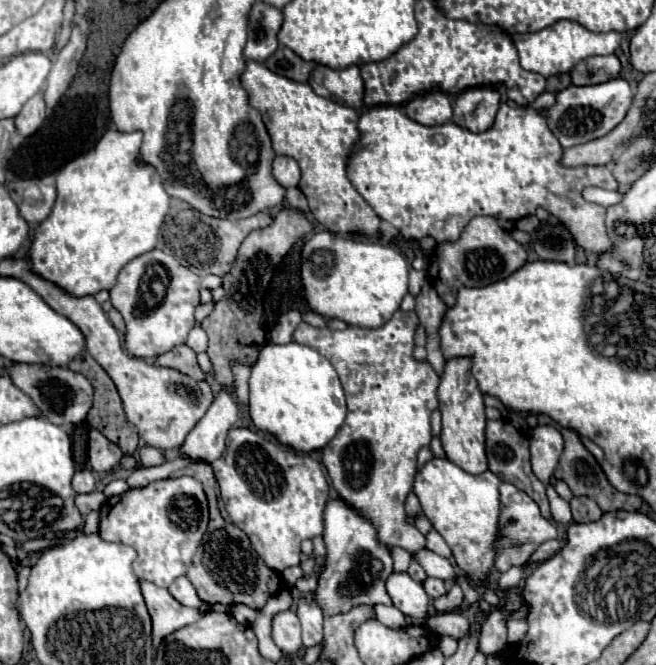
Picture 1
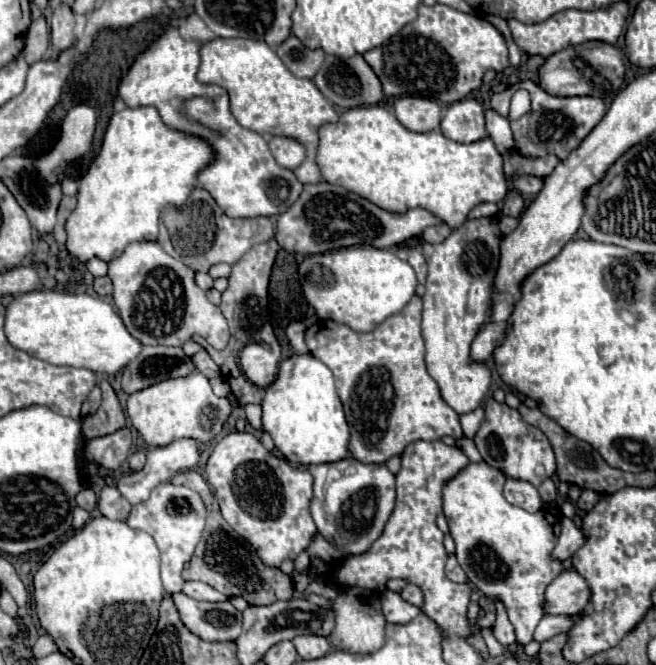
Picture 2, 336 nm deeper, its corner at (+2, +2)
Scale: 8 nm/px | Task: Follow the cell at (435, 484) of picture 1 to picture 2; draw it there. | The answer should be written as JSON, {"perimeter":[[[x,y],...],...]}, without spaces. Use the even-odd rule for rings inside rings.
{"perimeter":[[[485,462],[469,464],[457,476],[453,476],[443,484],[443,514],[447,518],[449,532],[457,546],[455,550],[457,562],[467,574],[471,586],[481,590],[491,600],[495,598],[503,600],[507,608],[507,616],[515,628],[517,642],[525,646],[533,640],[533,630],[543,618],[541,606],[543,606],[545,586],[563,572],[561,562],[551,560],[549,556],[551,550],[555,548],[559,526],[557,526],[557,518],[551,516],[547,510],[539,510],[531,514],[531,512],[525,512],[523,508],[509,504],[503,498],[503,484],[505,484],[505,474],[499,472],[497,468],[491,468]]]}

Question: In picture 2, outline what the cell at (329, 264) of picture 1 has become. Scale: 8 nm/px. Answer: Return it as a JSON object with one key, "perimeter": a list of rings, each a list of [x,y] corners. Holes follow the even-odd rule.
{"perimeter":[[[351,246],[319,256],[305,256],[299,264],[301,288],[307,302],[323,320],[347,324],[355,332],[371,332],[391,314],[397,314],[415,294],[413,268],[393,252],[375,246]]]}

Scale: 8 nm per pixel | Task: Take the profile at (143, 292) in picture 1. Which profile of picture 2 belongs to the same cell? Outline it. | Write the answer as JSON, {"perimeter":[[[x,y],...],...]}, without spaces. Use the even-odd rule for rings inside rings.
{"perimeter":[[[157,242],[129,244],[119,258],[109,262],[107,276],[113,282],[113,302],[119,310],[125,328],[143,346],[183,346],[193,334],[201,334],[217,350],[223,350],[227,346],[229,326],[219,306],[211,304],[205,292],[195,284],[195,272],[189,266],[185,266],[181,260],[169,256]]]}

